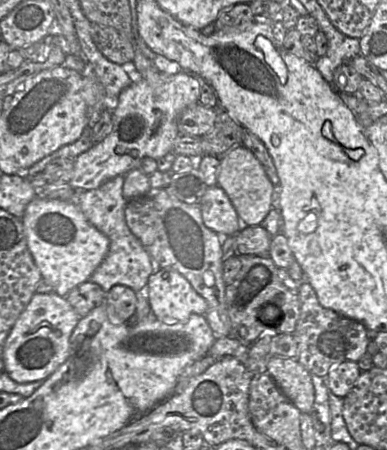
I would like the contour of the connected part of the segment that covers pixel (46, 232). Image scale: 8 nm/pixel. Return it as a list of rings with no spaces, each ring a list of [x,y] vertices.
[[[35,197],[27,205],[21,220],[35,264],[43,280],[46,280],[53,287],[53,292],[59,296],[65,297],[74,287],[89,281],[108,252],[108,237],[91,225],[82,211],[69,201]]]

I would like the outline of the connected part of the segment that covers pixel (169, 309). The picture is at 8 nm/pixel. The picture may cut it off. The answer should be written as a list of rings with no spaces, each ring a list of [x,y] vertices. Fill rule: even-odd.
[[[161,267],[149,276],[147,284],[151,311],[164,323],[185,322],[192,314],[207,311],[207,301],[174,269]]]

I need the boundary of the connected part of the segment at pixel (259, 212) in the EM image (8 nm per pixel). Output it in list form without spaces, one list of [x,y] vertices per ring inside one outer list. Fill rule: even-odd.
[[[243,145],[230,149],[220,157],[217,185],[220,186],[233,204],[242,224],[260,225],[272,208],[274,185],[268,178],[262,164],[255,155]]]

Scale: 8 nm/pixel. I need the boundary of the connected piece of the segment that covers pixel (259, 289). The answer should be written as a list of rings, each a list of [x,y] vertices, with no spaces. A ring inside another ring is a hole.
[[[239,255],[241,270],[232,284],[226,287],[226,304],[230,318],[230,335],[240,343],[251,346],[261,336],[292,334],[300,316],[300,298],[298,293],[288,289],[279,277],[278,267],[267,256]],[[266,304],[275,304],[282,312],[282,320],[276,327],[269,327],[259,318],[261,308]]]

